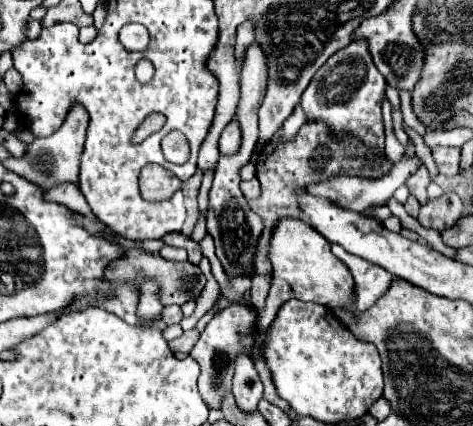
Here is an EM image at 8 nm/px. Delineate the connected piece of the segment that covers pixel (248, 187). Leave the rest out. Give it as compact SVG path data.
M251 179L250 181L242 181L240 183L240 189L247 197L247 200L257 198L257 195L261 193L260 182L257 179Z

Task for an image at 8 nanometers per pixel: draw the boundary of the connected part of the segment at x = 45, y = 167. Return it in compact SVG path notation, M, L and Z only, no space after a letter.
M73 105L65 117L65 123L47 139L35 139L31 145L27 145L27 153L21 159L9 157L5 159L5 167L9 167L9 171L19 173L21 177L37 183L43 189L51 189L59 183L71 181L77 183L77 171L79 171L79 157L83 151L83 143L85 143L85 131L87 131L87 121L89 115L85 111L83 105Z

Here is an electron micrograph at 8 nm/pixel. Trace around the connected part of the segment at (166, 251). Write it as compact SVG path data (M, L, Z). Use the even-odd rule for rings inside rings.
M163 245L163 249L159 251L161 257L169 259L169 261L185 261L187 259L187 251L179 249L179 247L171 247L171 245Z

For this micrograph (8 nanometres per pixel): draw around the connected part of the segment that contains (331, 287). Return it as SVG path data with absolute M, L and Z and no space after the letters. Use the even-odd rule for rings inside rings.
M285 217L277 221L271 233L267 257L273 263L273 283L265 307L257 313L257 327L261 331L271 325L279 303L285 299L315 301L325 307L337 309L343 307L345 299L353 297L353 277L349 275L349 269L331 253L329 241L301 219Z

